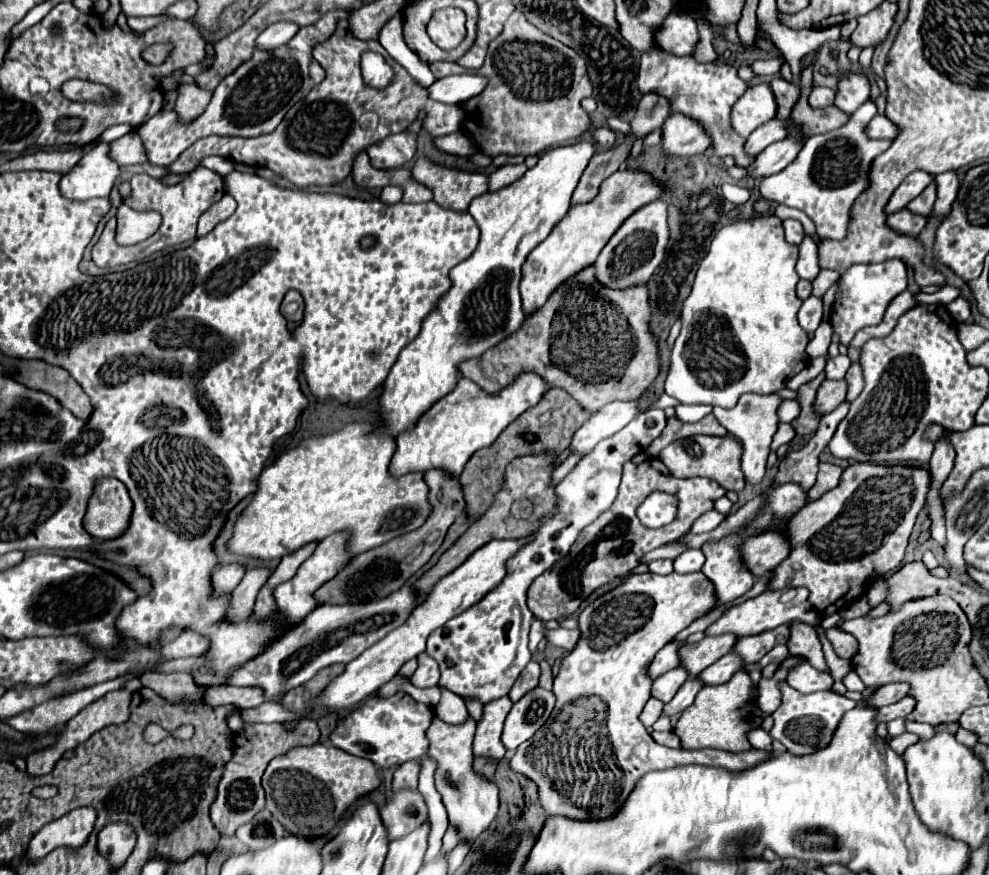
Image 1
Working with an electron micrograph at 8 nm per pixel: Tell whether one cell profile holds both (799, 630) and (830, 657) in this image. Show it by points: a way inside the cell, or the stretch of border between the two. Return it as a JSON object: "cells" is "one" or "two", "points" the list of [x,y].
{"cells":"two","points":[[818,625],[819,637],[822,643],[824,658],[828,670]]}

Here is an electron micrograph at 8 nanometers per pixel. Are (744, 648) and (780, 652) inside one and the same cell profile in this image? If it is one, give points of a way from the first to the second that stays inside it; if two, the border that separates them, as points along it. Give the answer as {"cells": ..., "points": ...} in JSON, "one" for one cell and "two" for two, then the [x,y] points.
{"cells":"two","points":[[757,664],[757,661],[760,661],[769,651],[771,651],[771,649],[773,649],[773,647],[776,647],[778,644],[786,644]]}

